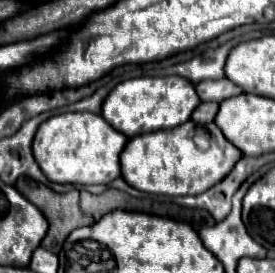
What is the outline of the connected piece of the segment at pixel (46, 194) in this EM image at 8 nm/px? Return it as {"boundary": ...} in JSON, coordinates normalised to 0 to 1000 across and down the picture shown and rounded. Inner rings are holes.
{"boundary":[[[76,663],[62,670],[69,700],[120,736],[120,751],[135,751],[171,810],[178,810],[178,846],[164,861],[164,875],[149,883],[149,905],[178,912],[185,927],[215,927],[229,883],[244,875],[244,861],[302,824],[338,824],[345,802],[309,788],[287,766],[287,700],[265,692],[236,714],[215,714],[200,700],[185,700],[178,685],[149,678],[149,670],[113,670],[113,663]]]}

